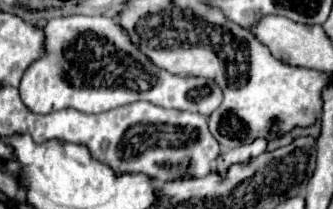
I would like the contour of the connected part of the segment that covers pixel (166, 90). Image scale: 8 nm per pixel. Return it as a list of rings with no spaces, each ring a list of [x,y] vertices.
[[[62,16],[46,24],[46,50],[48,54],[36,60],[22,76],[20,98],[30,112],[50,114],[64,108],[74,108],[82,114],[100,114],[112,108],[120,108],[138,100],[152,102],[162,108],[198,112],[210,116],[222,102],[222,90],[214,80],[208,78],[180,78],[158,66],[154,66],[138,48],[132,46],[128,34],[120,28],[114,18],[106,16]]]

